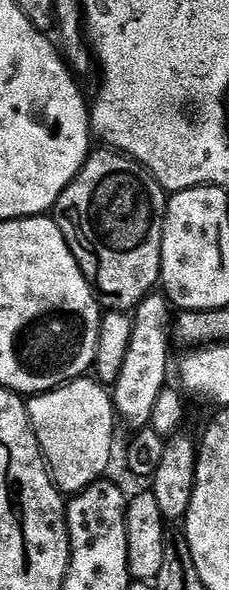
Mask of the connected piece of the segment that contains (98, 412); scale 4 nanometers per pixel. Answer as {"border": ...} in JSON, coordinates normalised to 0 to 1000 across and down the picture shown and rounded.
{"border":[[[384,636],[341,639],[210,666],[127,671],[114,685],[175,766],[192,769],[249,829],[328,839],[467,803],[454,800],[489,781],[515,698],[493,685],[493,668],[441,647]]]}

